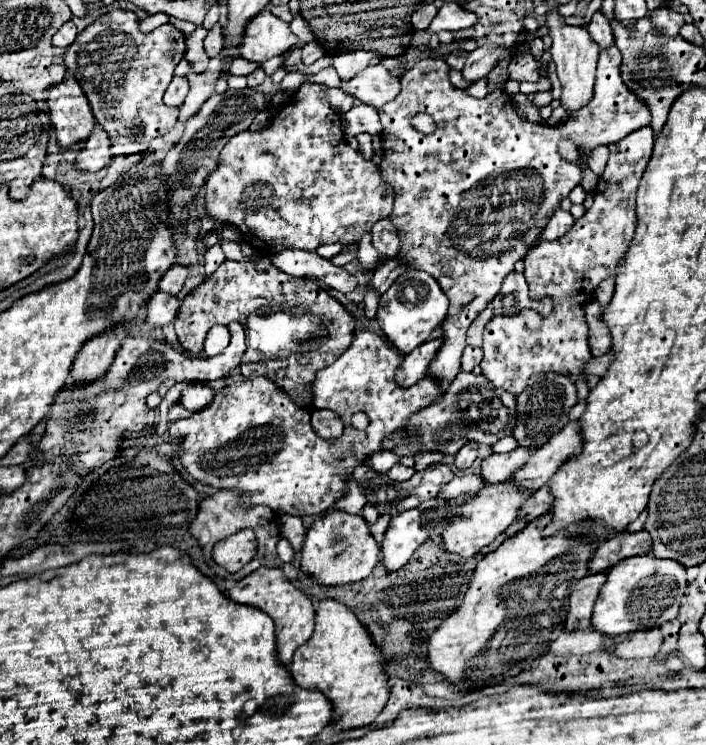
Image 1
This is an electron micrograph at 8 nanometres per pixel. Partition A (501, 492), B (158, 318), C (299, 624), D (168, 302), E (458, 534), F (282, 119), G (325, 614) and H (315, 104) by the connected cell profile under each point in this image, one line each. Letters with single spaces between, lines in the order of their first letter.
A E
B D
C
F H
G

